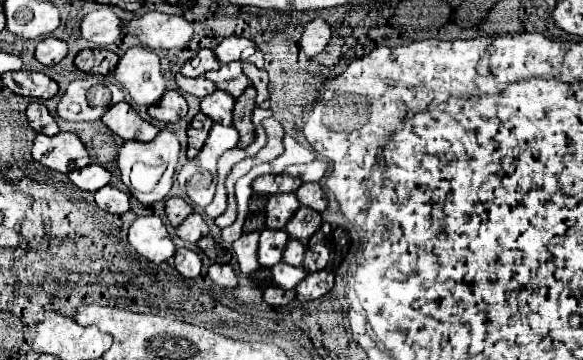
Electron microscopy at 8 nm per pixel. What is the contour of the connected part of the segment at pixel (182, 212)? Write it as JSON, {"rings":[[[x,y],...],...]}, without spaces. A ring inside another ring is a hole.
{"rings":[[[167,199],[165,201],[165,215],[173,227],[179,227],[185,217],[193,213],[193,207],[185,199]]]}

